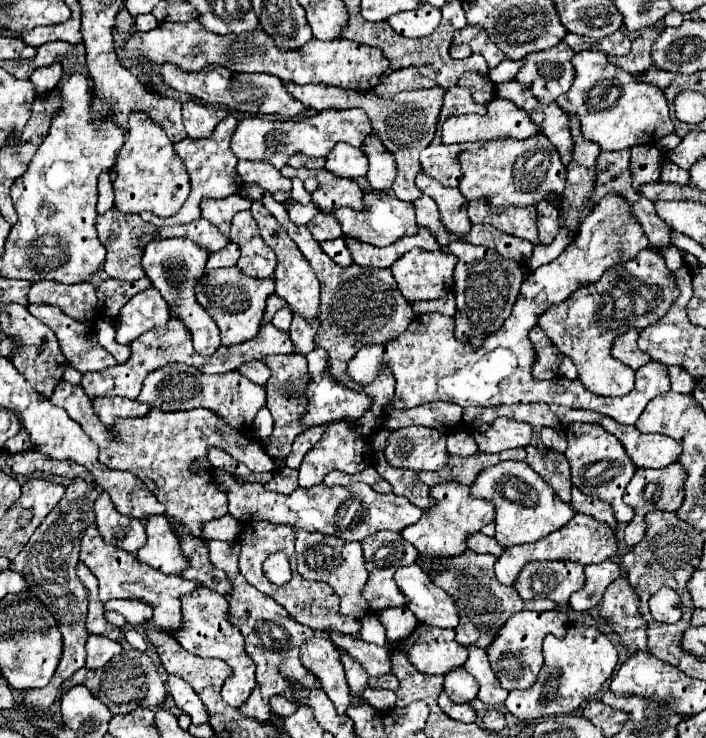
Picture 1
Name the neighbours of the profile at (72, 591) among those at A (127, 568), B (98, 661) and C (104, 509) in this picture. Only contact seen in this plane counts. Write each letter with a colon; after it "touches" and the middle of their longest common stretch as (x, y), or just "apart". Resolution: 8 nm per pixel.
A: touches (81, 538)
B: touches (85, 649)
C: touches (94, 509)

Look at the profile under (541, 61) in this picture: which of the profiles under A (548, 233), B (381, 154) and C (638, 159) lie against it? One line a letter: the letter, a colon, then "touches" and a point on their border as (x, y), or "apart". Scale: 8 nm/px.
A: apart
B: apart
C: apart

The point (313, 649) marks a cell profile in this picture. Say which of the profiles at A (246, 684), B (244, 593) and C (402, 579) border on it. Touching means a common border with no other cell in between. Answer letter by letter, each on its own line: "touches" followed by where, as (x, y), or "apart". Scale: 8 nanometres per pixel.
A: apart
B: touches (305, 666)
C: apart

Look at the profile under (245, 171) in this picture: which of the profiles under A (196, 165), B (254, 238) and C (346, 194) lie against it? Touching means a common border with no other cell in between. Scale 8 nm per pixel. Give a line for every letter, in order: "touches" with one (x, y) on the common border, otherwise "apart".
A: touches (237, 172)
B: apart
C: touches (284, 175)

